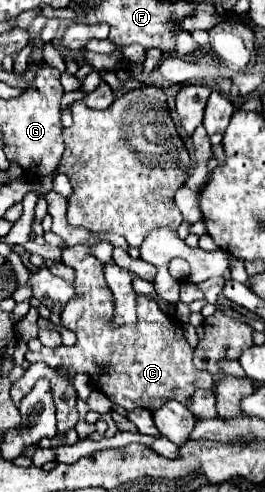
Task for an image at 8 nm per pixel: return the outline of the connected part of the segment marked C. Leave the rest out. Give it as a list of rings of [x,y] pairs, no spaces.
[[[96,235],[88,243],[78,243],[72,247],[62,249],[62,263],[70,265],[76,273],[74,285],[76,285],[76,297],[64,307],[62,311],[62,323],[76,333],[76,343],[72,347],[68,345],[58,345],[58,347],[42,347],[40,351],[28,351],[26,359],[30,363],[42,361],[50,367],[62,367],[68,373],[84,373],[90,377],[94,385],[116,405],[124,407],[126,411],[134,409],[158,409],[162,405],[162,399],[176,399],[180,403],[186,403],[186,399],[196,391],[196,389],[212,389],[214,377],[208,371],[196,369],[192,363],[194,347],[186,341],[182,333],[182,325],[178,319],[174,319],[168,313],[162,313],[158,303],[150,295],[138,295],[138,321],[132,325],[122,325],[122,327],[112,327],[112,313],[114,313],[114,299],[112,291],[106,285],[104,279],[104,263],[92,255],[92,247],[96,247]]]

